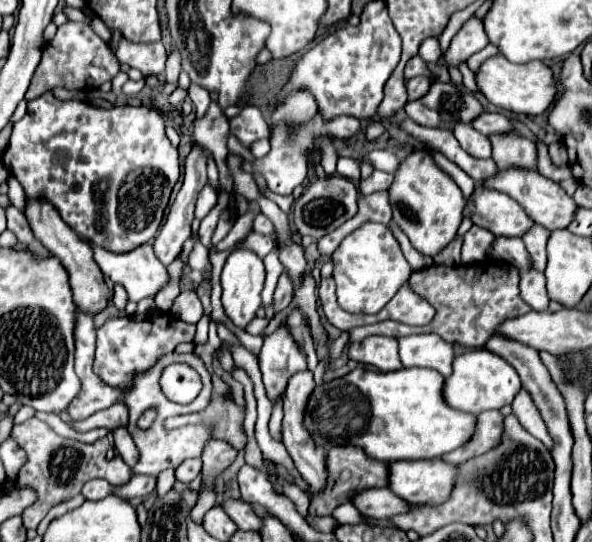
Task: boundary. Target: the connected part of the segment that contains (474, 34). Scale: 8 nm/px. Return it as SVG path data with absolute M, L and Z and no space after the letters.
M471 17L461 31L453 37L451 47L445 53L445 65L459 65L461 61L469 59L473 53L483 49L489 43L489 37L483 29L483 19Z

